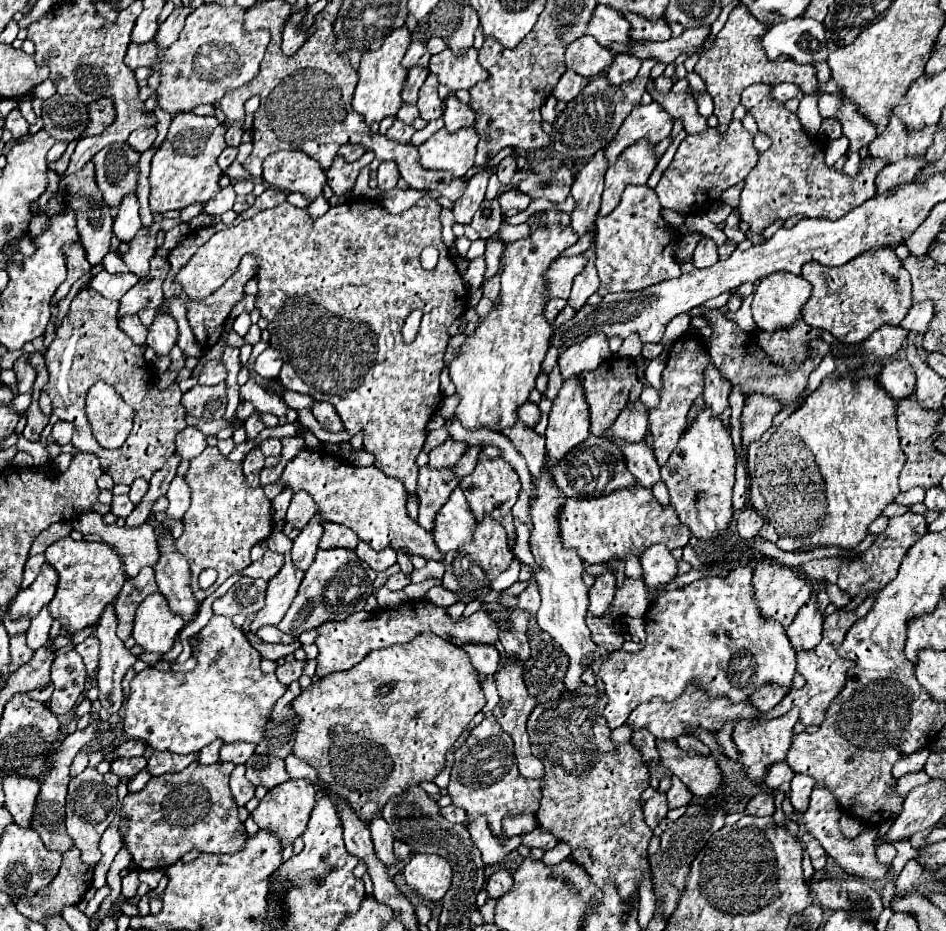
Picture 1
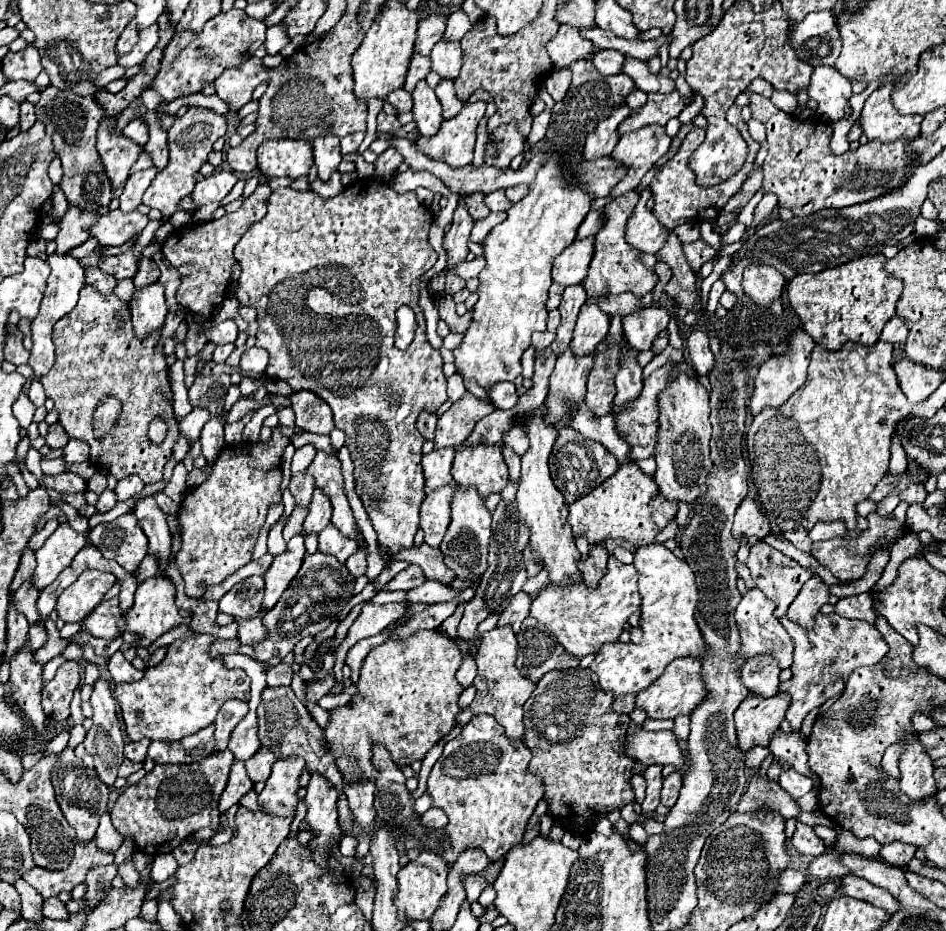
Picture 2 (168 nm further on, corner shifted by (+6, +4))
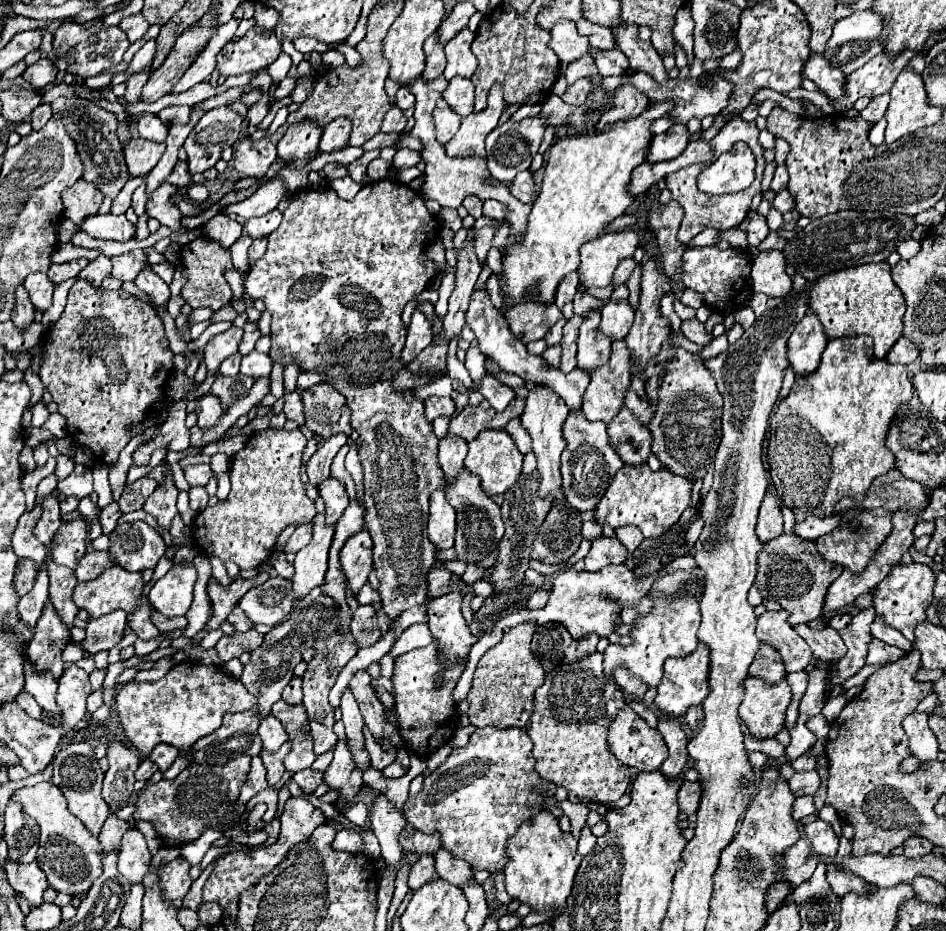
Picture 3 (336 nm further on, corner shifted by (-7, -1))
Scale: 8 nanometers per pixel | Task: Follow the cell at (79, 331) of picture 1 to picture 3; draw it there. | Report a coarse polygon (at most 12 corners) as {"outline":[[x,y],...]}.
{"outline":[[72,285],[38,375],[114,465],[166,393],[150,303]]}

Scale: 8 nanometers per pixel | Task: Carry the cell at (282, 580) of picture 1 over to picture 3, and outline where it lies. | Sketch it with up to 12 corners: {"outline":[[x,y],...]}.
{"outline":[[316,515],[312,541],[294,559],[296,599],[324,581],[334,527]]}

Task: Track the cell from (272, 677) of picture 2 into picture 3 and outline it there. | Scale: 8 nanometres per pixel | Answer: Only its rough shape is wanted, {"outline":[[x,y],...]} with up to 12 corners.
{"outline":[[294,677],[282,693],[284,701],[302,701],[302,677]]}

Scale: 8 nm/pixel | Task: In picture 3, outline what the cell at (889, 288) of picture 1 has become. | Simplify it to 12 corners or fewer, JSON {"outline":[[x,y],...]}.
{"outline":[[886,261],[820,277],[808,305],[828,339],[870,335],[878,359],[906,303]]}

